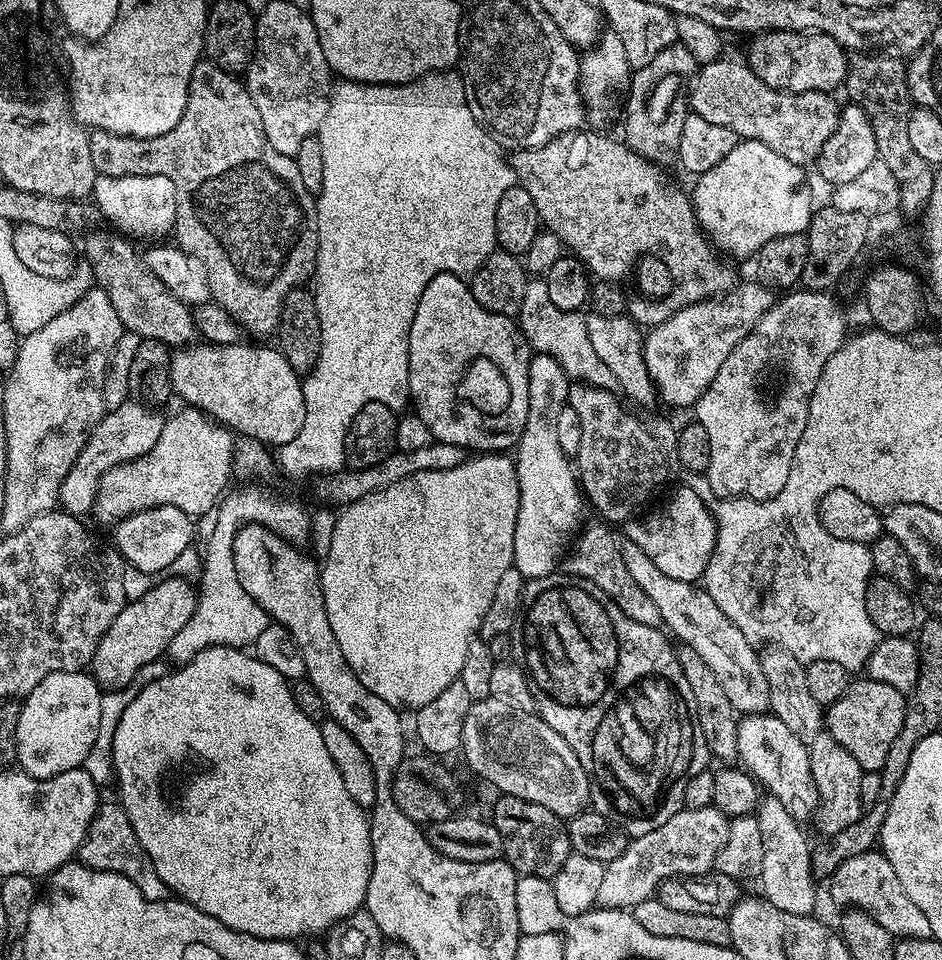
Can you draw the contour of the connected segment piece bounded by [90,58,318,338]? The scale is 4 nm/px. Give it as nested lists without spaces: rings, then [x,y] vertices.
[[[202,58],[194,66],[194,74],[190,74],[190,86],[186,98],[186,110],[182,110],[182,118],[174,130],[154,138],[134,138],[119,136],[113,132],[93,131],[90,135],[90,158],[94,158],[94,166],[101,176],[165,176],[174,182],[176,195],[176,226],[174,240],[178,247],[191,255],[197,256],[206,270],[206,278],[210,282],[211,299],[220,304],[240,323],[241,329],[248,332],[249,337],[264,338],[272,336],[280,325],[280,308],[284,304],[286,294],[292,288],[301,287],[304,279],[311,277],[316,271],[316,251],[318,250],[318,218],[316,217],[316,196],[302,186],[302,177],[298,174],[295,159],[286,154],[278,154],[270,142],[266,142],[266,134],[262,130],[262,117],[258,115],[258,106],[254,106],[254,98],[250,98],[248,85],[239,75],[219,68],[212,60]]]

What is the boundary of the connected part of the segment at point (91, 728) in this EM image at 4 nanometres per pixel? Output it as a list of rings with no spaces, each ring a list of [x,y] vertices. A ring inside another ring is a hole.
[[[87,671],[46,674],[20,704],[16,731],[19,771],[45,780],[81,767],[97,737],[101,693],[101,685]]]

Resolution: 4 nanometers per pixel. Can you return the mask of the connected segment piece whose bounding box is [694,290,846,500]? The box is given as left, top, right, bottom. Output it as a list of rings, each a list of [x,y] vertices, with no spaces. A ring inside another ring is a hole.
[[[792,290],[773,303],[772,308],[763,318],[761,318],[754,326],[754,330],[750,330],[750,334],[746,334],[746,338],[742,338],[742,342],[738,342],[738,346],[734,346],[734,350],[730,350],[730,358],[726,358],[726,362],[722,362],[722,370],[718,370],[714,382],[710,382],[710,386],[700,396],[694,405],[695,423],[700,424],[706,430],[706,435],[710,438],[710,466],[706,473],[710,482],[710,490],[715,496],[721,498],[747,498],[749,500],[769,500],[774,498],[774,494],[778,494],[778,490],[782,490],[782,486],[786,486],[786,478],[790,478],[790,466],[794,462],[794,450],[798,446],[798,438],[802,438],[802,430],[806,430],[806,418],[810,410],[810,398],[814,394],[814,386],[818,386],[818,378],[822,374],[822,366],[826,366],[826,362],[830,358],[830,354],[834,354],[843,346],[846,339],[846,331],[844,332],[844,312],[840,309],[838,301],[832,297],[831,291],[827,292],[809,292],[807,290]]]

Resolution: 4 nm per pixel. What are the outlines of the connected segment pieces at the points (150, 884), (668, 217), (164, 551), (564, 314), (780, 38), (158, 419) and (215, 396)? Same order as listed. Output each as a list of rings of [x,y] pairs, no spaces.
[[[101,803],[96,817],[90,822],[78,849],[79,863],[99,872],[122,874],[138,886],[138,890],[147,900],[163,900],[169,895],[168,887],[158,878],[158,870],[154,870],[154,862],[150,862],[150,854],[142,850],[142,842],[134,834],[130,822],[126,818],[119,803]]]
[[[566,132],[537,148],[515,149],[510,156],[512,172],[516,175],[519,187],[524,188],[530,198],[534,198],[534,210],[538,210],[541,225],[553,232],[561,245],[583,262],[597,281],[623,281],[623,276],[627,272],[629,275],[645,256],[657,256],[666,262],[666,266],[670,266],[670,274],[674,278],[670,294],[659,298],[629,299],[626,304],[627,315],[641,326],[655,326],[666,322],[666,318],[686,306],[731,292],[737,283],[736,272],[719,260],[721,257],[717,249],[698,222],[691,195],[685,189],[683,192],[674,181],[668,180],[664,173],[667,171],[662,170],[661,165],[642,158],[619,139],[592,136],[587,140],[580,135]]]
[[[158,506],[134,512],[115,525],[116,541],[114,547],[124,557],[125,565],[135,571],[153,574],[162,568],[175,565],[178,554],[193,547],[192,541],[193,517],[174,506]]]
[[[542,278],[529,279],[516,320],[529,347],[535,353],[549,353],[566,370],[569,379],[606,390],[618,386],[614,374],[603,365],[594,351],[594,346],[591,345],[585,315],[580,312],[560,310],[558,306],[554,306]]]
[[[769,30],[759,33],[753,40],[756,41],[749,46],[748,57],[746,57],[748,67],[758,78],[762,78],[762,82],[766,82],[766,86],[777,88],[780,92],[826,92],[832,94],[837,91],[836,87],[839,89],[843,85],[844,79],[848,76],[849,53],[841,44],[834,42],[834,38],[830,38],[826,34]]]
[[[129,398],[122,406],[118,406],[118,410],[108,412],[96,423],[96,427],[88,434],[84,449],[80,451],[72,469],[60,484],[58,504],[63,511],[77,518],[84,518],[87,512],[89,515],[96,503],[96,489],[101,473],[119,464],[137,460],[151,450],[154,442],[158,442],[158,434],[162,434],[165,421],[165,417],[156,412],[159,411]]]
[[[193,342],[180,346],[172,352],[172,391],[184,399],[185,405],[198,408],[213,420],[227,426],[233,433],[243,434],[247,439],[283,442],[294,438],[306,422],[306,402],[301,377],[286,362],[279,347],[263,348],[260,342],[238,344],[209,344]]]

